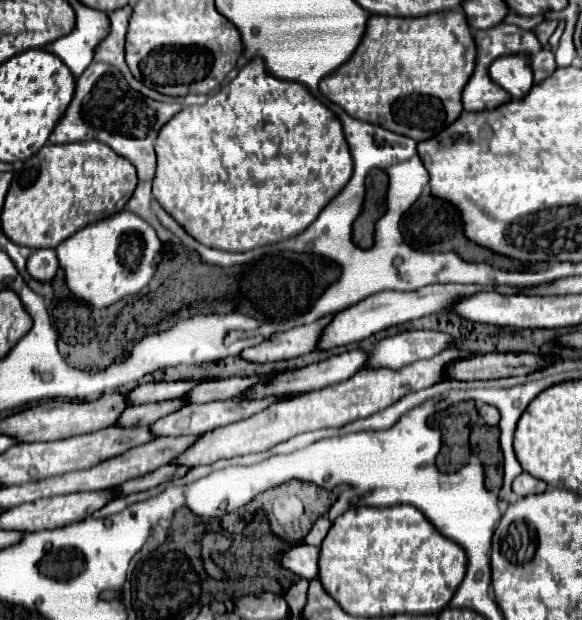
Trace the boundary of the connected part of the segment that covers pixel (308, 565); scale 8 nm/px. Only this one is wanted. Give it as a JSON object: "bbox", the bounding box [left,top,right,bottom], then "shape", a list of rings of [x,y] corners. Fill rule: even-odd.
{"bbox":[275,544,319,580],"shape":[[[295,544],[289,550],[277,554],[275,558],[285,570],[291,570],[293,574],[297,574],[299,578],[305,578],[305,580],[313,580],[319,572],[319,566],[317,566],[319,548],[317,546]]]}

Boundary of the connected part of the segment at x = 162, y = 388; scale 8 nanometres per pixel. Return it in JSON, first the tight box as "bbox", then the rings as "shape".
{"bbox":[127,382,197,406],"shape":[[[151,382],[141,384],[135,390],[127,394],[131,406],[145,404],[145,402],[161,402],[161,400],[173,400],[187,394],[197,382]]]}

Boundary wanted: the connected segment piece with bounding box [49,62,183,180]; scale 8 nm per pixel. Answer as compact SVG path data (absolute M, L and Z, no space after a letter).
M93 62L77 78L73 102L69 104L69 110L65 110L65 114L61 116L61 122L57 122L53 134L49 136L49 142L103 142L135 166L139 180L151 180L155 176L155 138L161 126L167 124L181 108L181 104L157 102L141 96L125 82L123 74L115 66Z

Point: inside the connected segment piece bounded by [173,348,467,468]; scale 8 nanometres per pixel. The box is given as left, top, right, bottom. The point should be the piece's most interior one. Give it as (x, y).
(368, 391)

